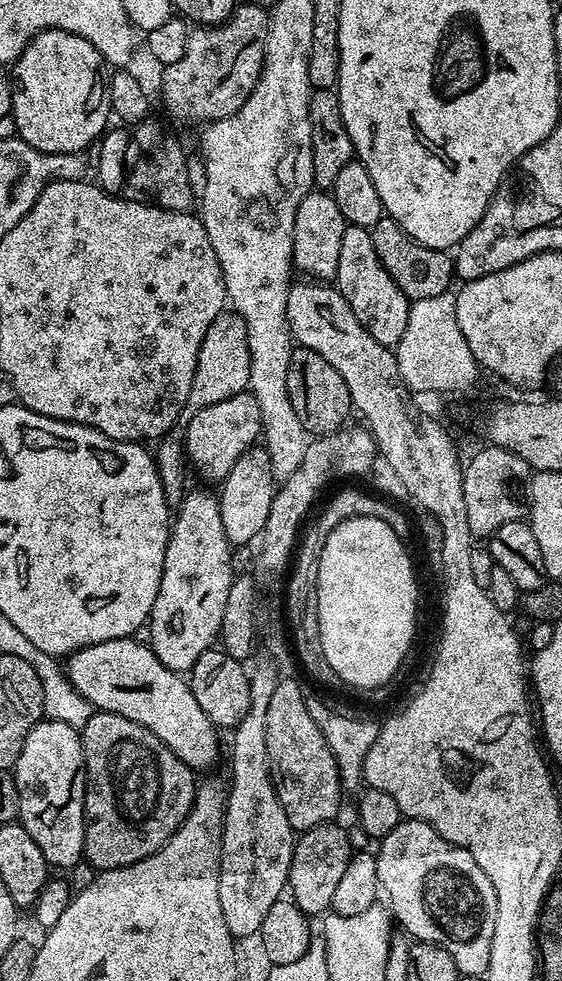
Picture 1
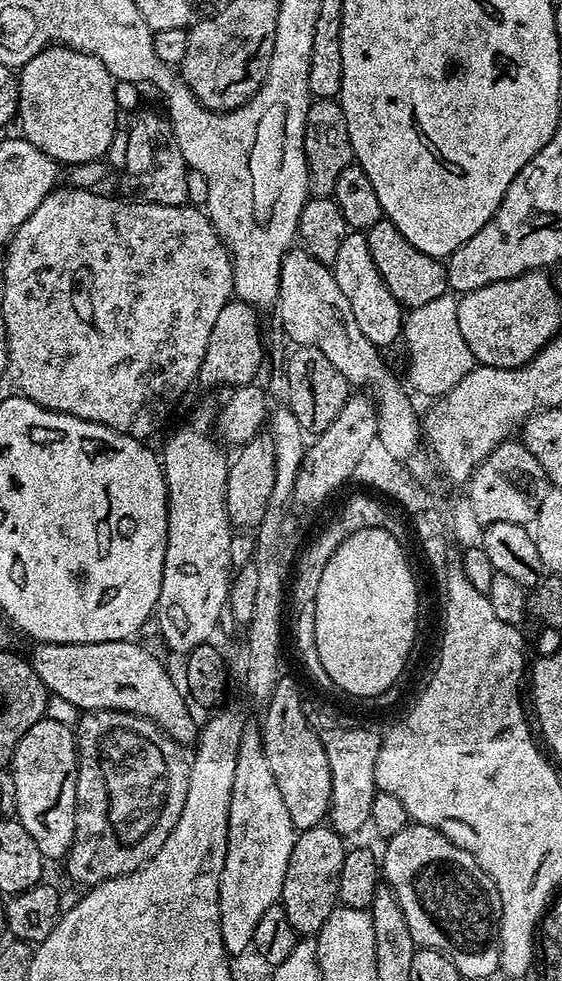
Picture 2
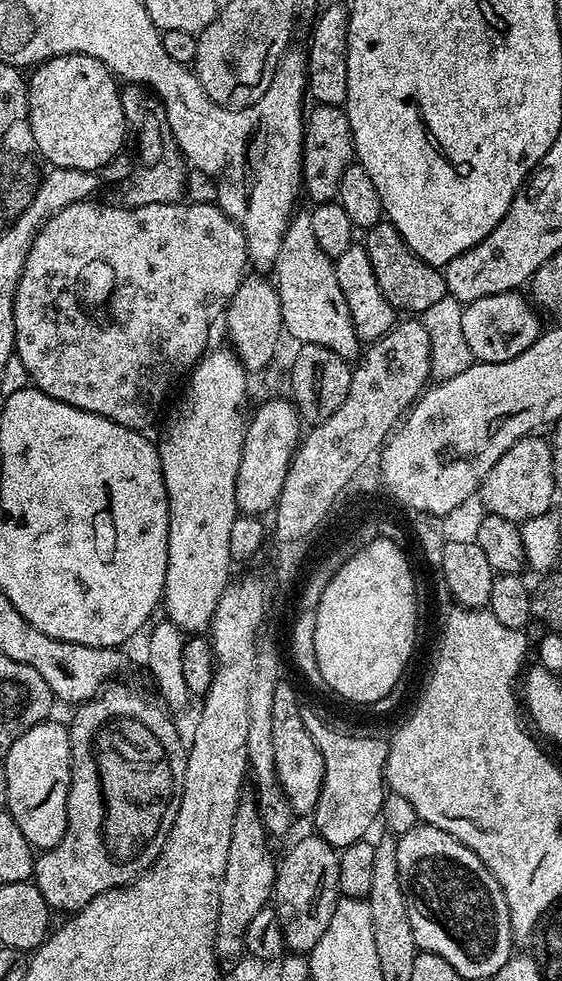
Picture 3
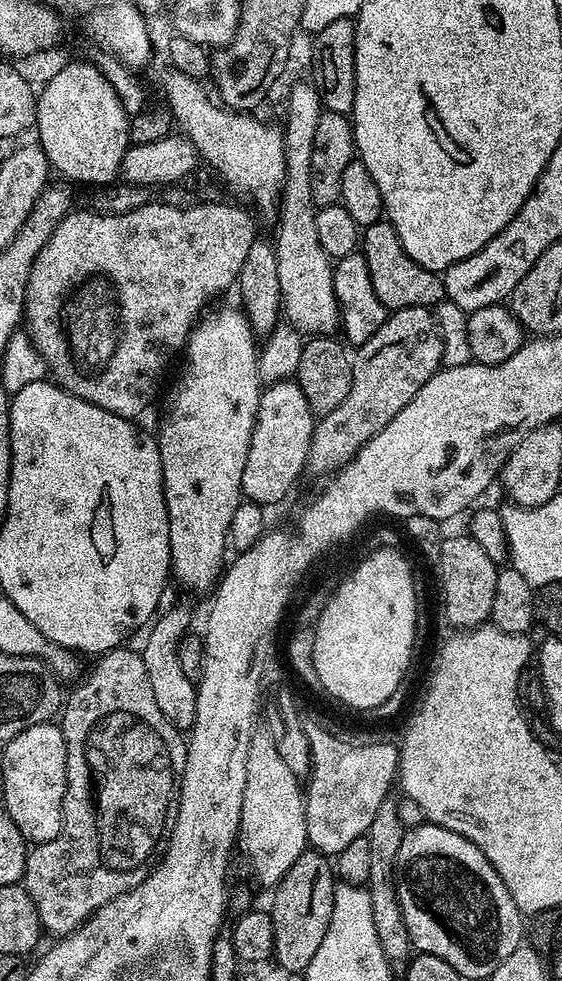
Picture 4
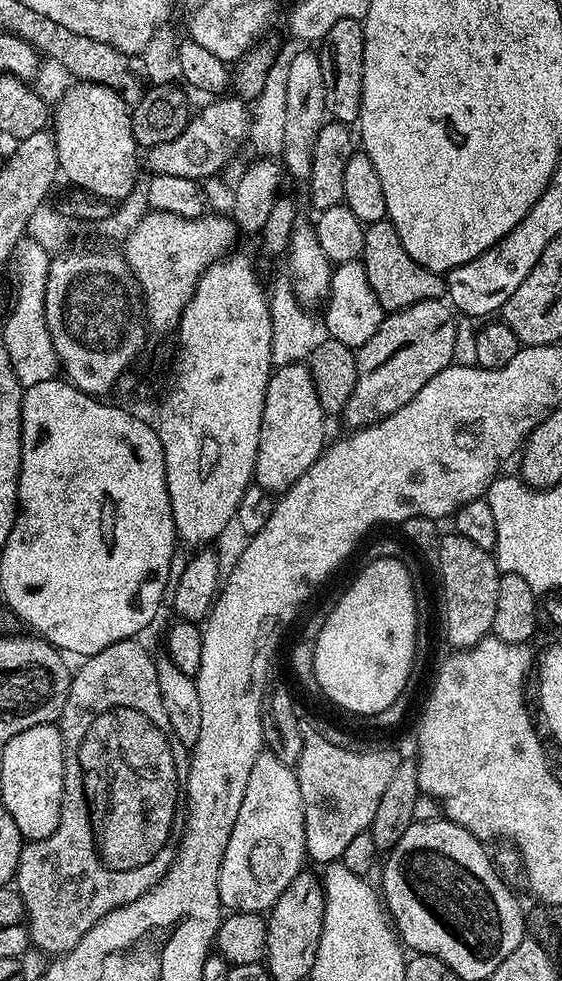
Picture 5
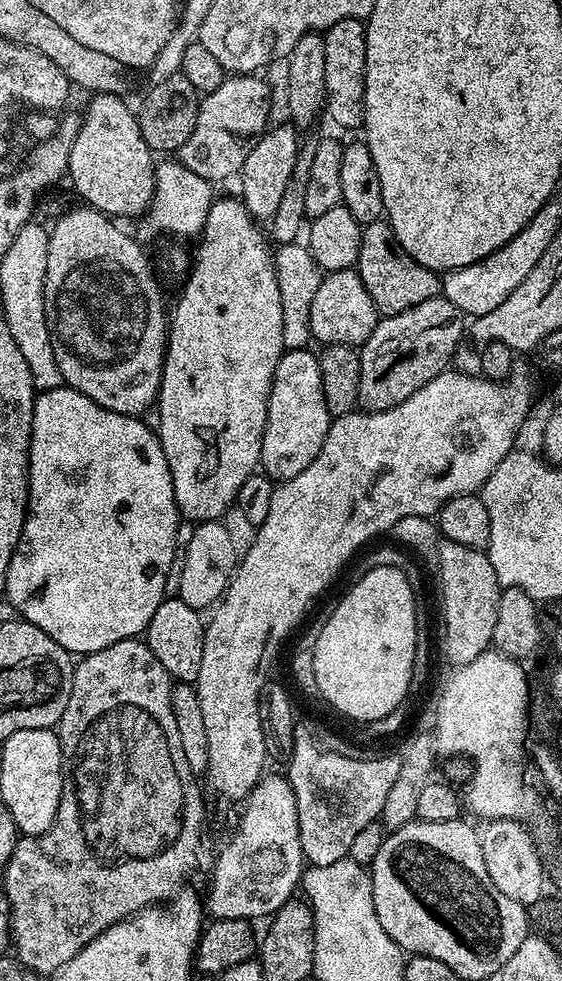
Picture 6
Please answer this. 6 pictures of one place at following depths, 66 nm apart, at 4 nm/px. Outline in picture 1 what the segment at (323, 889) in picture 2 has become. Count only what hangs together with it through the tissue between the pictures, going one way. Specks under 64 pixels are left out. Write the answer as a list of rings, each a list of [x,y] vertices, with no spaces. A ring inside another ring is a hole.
[[[336,822],[319,824],[313,828],[303,829],[295,837],[287,887],[290,889],[291,899],[304,909],[304,915],[309,918],[315,918],[320,908],[331,909],[334,889],[338,887],[346,866],[350,866],[352,861],[354,845],[348,837],[347,830],[339,828],[338,825]]]

